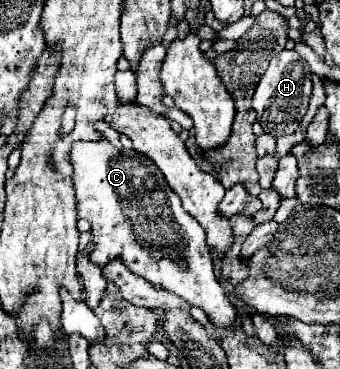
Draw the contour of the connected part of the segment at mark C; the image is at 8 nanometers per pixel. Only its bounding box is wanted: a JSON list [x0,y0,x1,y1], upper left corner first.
[69,138,237,328]

